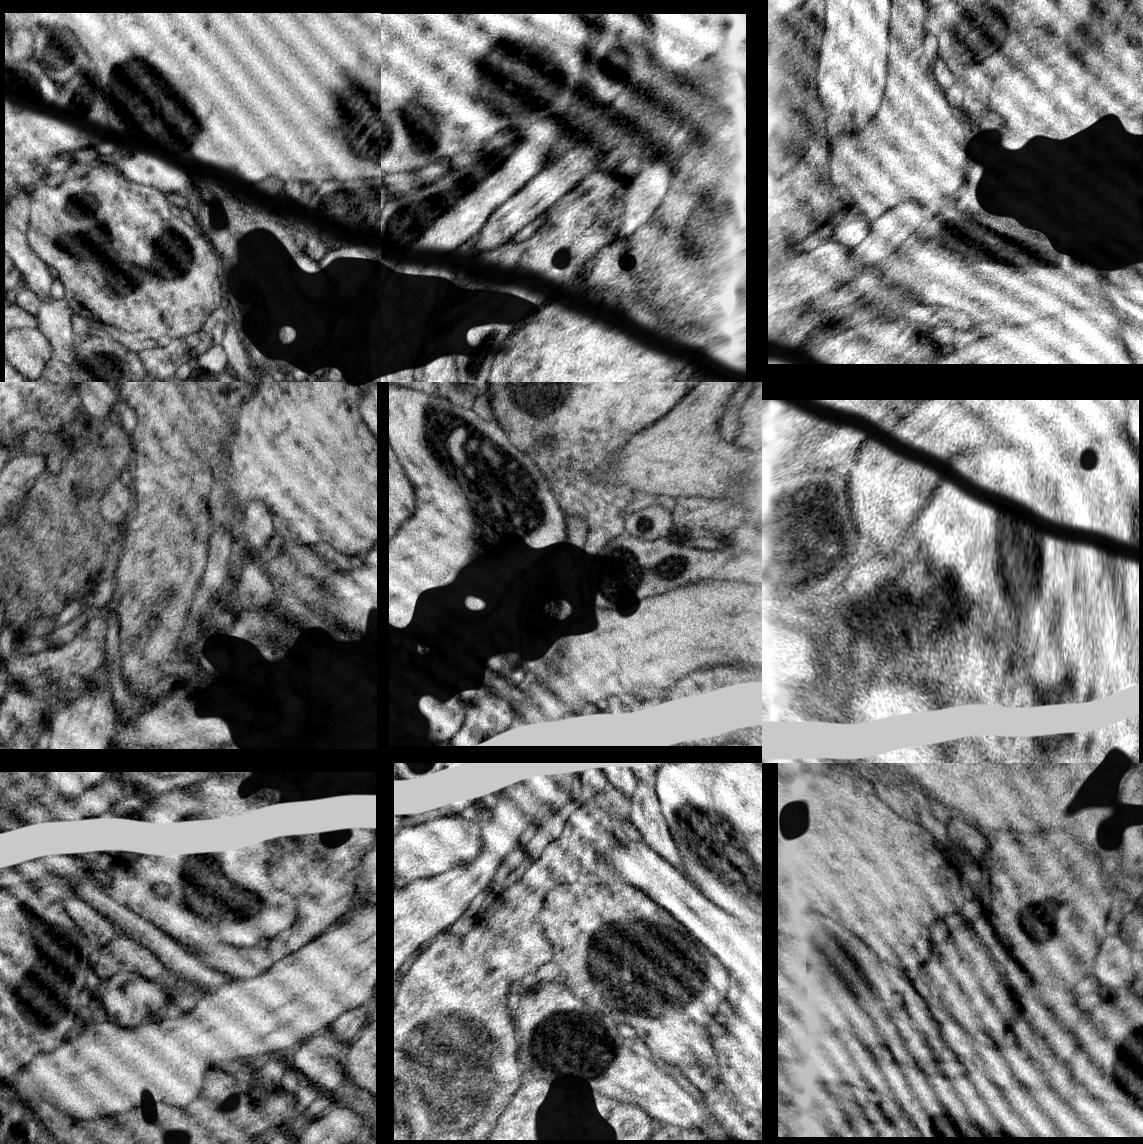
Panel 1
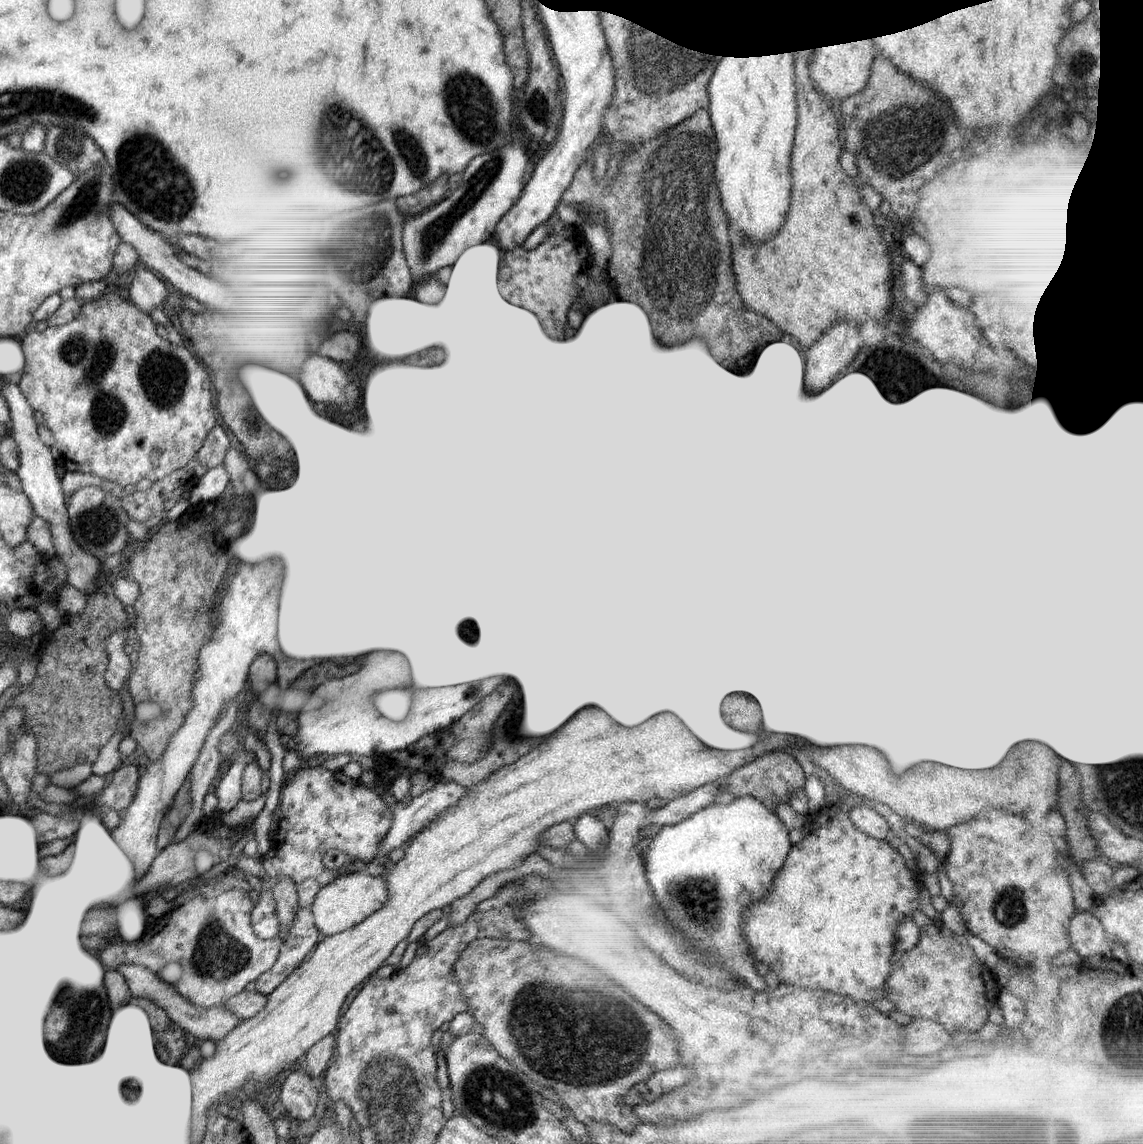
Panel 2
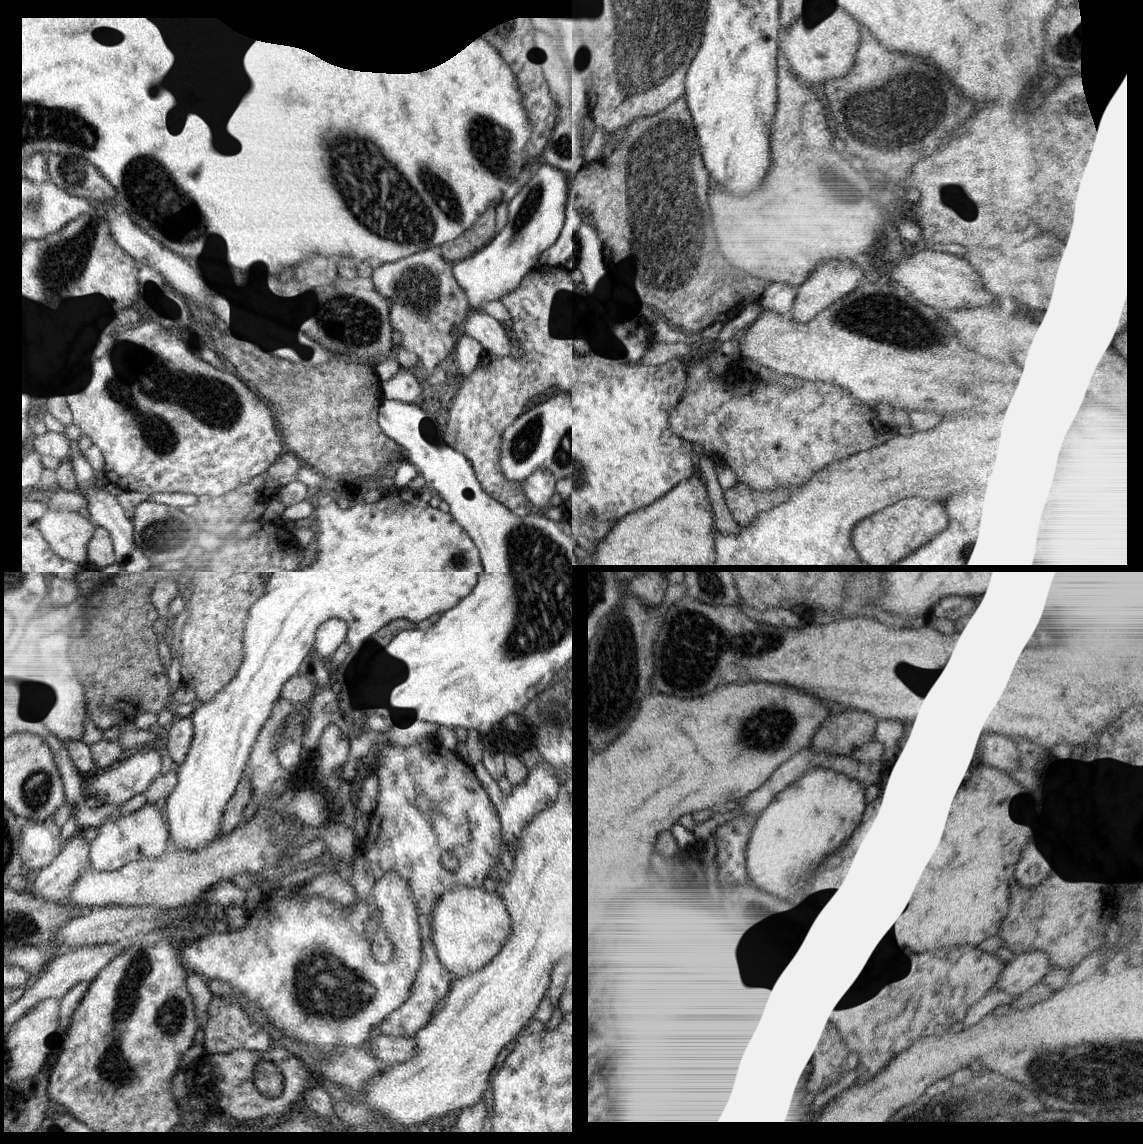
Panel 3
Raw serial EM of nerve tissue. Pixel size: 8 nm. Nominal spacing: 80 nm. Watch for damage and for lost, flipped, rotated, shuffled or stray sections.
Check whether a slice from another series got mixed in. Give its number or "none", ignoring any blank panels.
none

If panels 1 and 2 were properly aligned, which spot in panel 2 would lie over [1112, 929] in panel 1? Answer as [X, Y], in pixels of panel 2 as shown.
[1083, 908]

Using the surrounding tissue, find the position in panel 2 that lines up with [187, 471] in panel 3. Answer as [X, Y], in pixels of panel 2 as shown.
[129, 451]

